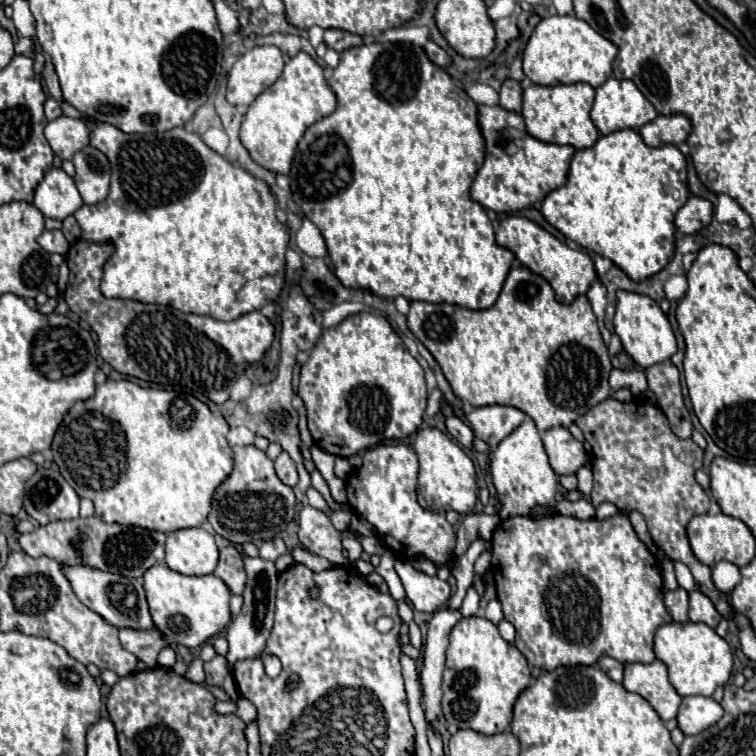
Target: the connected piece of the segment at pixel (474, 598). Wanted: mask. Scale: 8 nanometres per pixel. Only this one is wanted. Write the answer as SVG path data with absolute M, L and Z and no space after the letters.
M472 586L472 588L468 588L468 594L466 594L466 598L464 598L462 606L460 606L460 614L462 614L464 618L474 616L474 614L478 612L478 602L480 602L480 596L476 594L474 586Z

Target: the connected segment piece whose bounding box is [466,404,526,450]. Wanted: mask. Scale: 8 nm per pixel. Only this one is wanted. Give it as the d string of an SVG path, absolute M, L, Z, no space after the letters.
M496 404L474 408L466 414L466 418L472 424L474 434L494 450L512 430L516 430L524 422L526 414L514 406Z

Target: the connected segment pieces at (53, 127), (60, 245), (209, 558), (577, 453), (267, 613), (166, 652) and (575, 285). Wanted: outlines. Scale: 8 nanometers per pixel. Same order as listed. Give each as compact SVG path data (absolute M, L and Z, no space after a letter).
M60 116L46 124L44 136L52 146L54 154L58 154L62 160L70 160L78 150L88 144L90 130L82 120Z
M44 230L40 234L38 242L48 252L58 252L58 254L68 252L68 242L66 242L66 238L64 238L64 234L60 230Z
M184 528L166 538L166 564L186 576L212 574L218 564L218 546L204 528Z
M562 426L542 432L542 442L548 454L550 466L558 476L576 474L586 460L584 446L578 440L574 440L574 436Z
M244 556L244 568L246 568L246 588L244 588L244 606L242 612L236 616L236 620L230 622L226 630L228 638L228 666L232 668L234 662L244 660L244 658L256 658L262 654L266 638L272 630L274 622L274 602L276 602L276 580L278 580L278 570L274 562L262 560L262 558L248 558Z
M164 646L160 654L158 654L157 664L159 666L166 666L166 668L172 668L174 660L176 660L176 652L170 646Z
M522 216L504 218L496 230L496 244L512 250L524 268L546 278L556 292L556 300L562 304L572 304L574 298L586 294L590 284L596 280L594 262L586 252L562 244L560 240L556 240L552 234L548 234L544 228L530 222L528 218Z

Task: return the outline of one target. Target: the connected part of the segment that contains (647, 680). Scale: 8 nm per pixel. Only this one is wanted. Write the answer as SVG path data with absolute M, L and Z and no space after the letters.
M660 660L650 664L626 664L622 684L628 692L640 694L648 700L664 722L676 718L682 698L668 682L666 666Z

